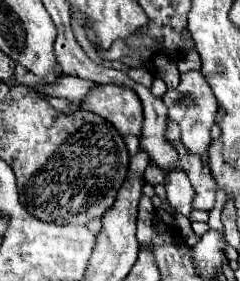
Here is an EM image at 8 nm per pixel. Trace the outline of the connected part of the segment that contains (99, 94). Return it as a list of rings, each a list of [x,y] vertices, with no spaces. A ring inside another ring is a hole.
[[[101,85],[83,99],[83,109],[111,121],[123,137],[141,135],[143,107],[139,97],[127,87]]]

